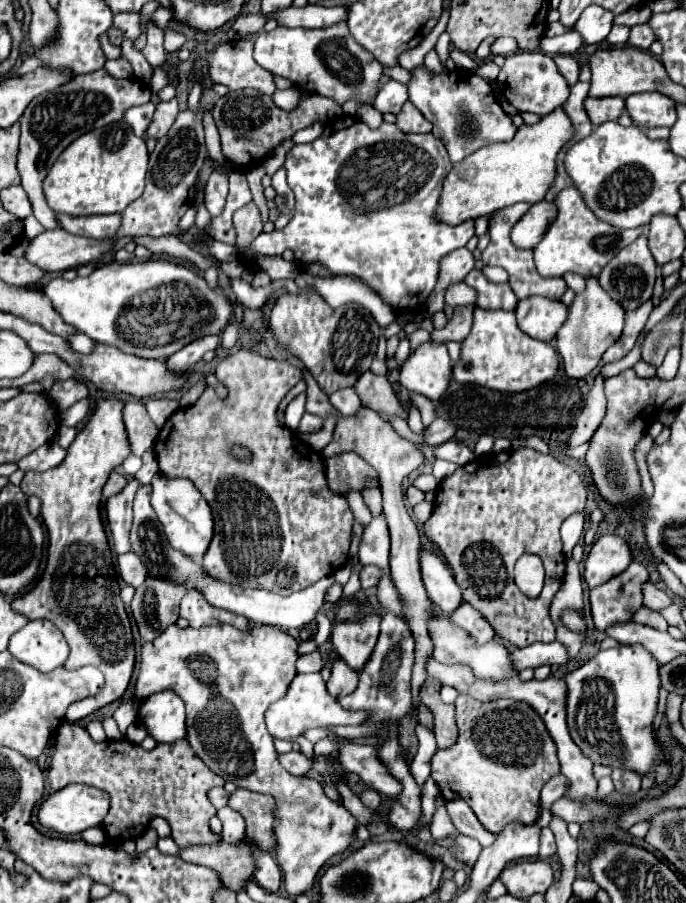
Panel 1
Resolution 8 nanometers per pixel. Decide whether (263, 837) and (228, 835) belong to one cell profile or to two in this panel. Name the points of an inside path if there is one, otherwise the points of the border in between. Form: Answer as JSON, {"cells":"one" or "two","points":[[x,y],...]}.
{"cells":"two","points":[[227,806],[231,807],[231,809],[234,809],[235,811],[240,813],[240,815],[245,819],[245,840]]}

